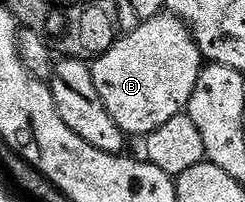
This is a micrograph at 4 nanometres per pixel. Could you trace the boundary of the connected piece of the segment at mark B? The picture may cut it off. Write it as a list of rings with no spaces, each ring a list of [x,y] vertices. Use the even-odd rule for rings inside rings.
[[[178,17],[146,18],[128,37],[122,37],[90,62],[92,79],[117,127],[127,135],[146,135],[186,110],[205,60],[192,33]]]

